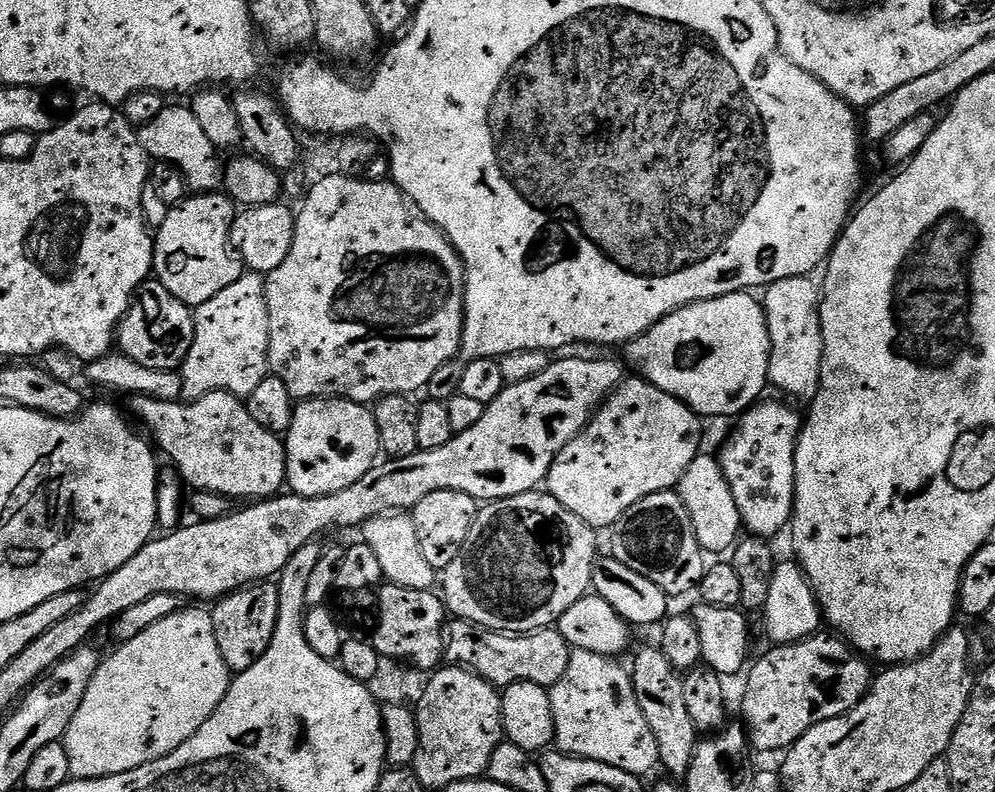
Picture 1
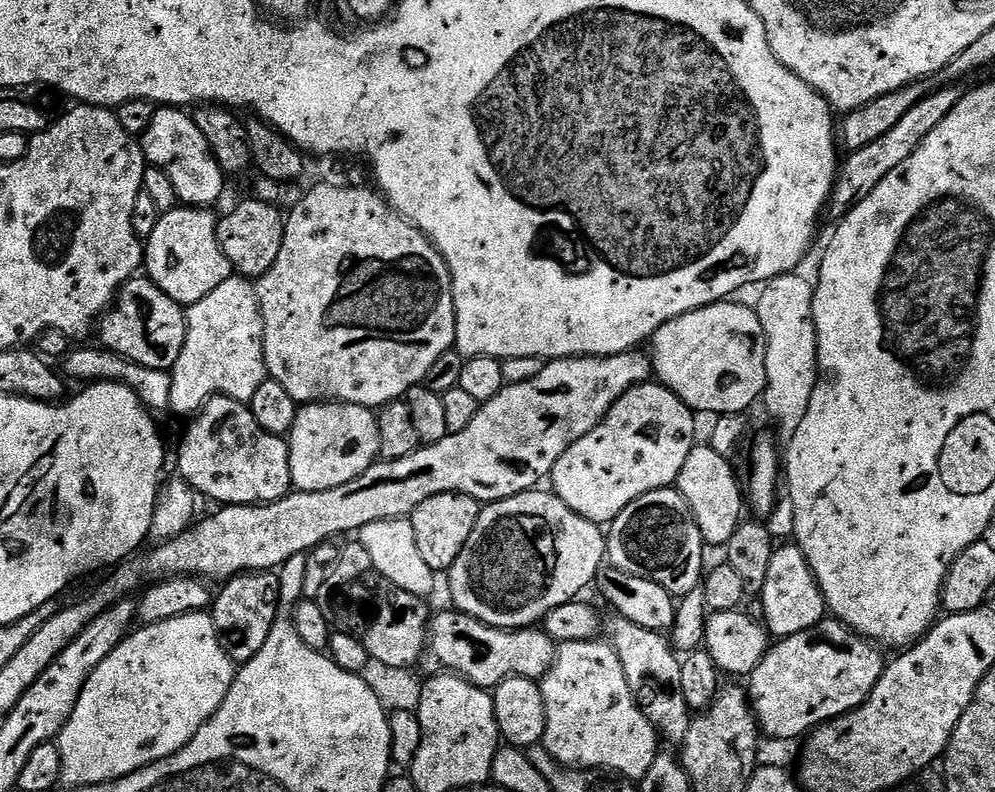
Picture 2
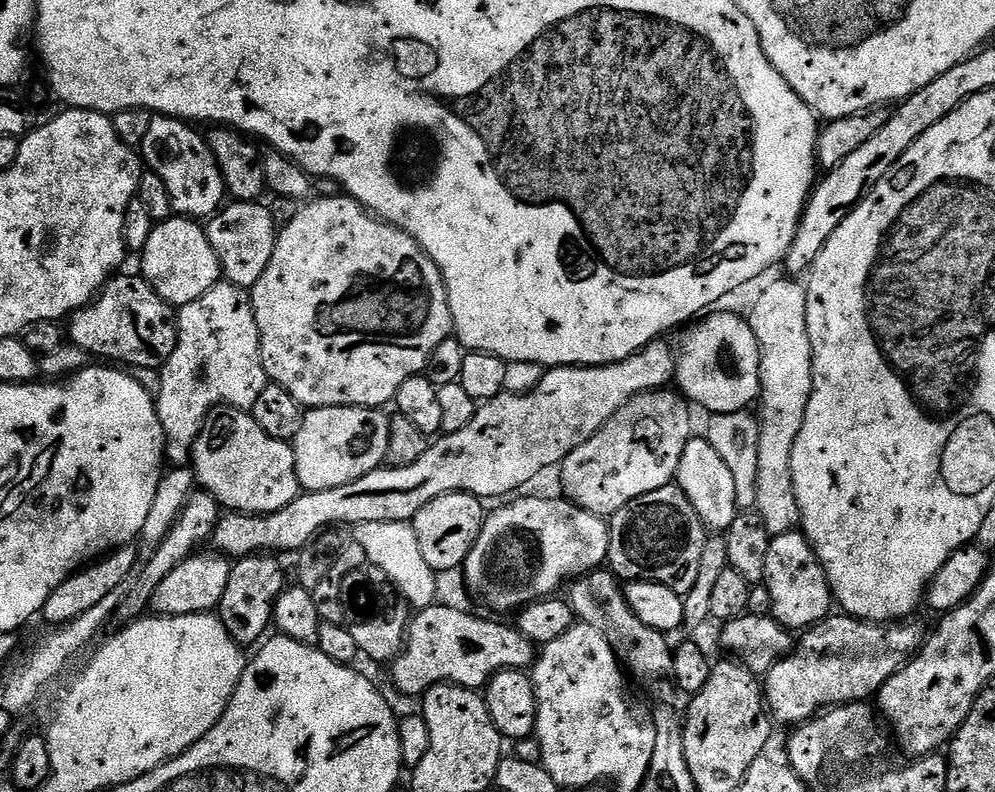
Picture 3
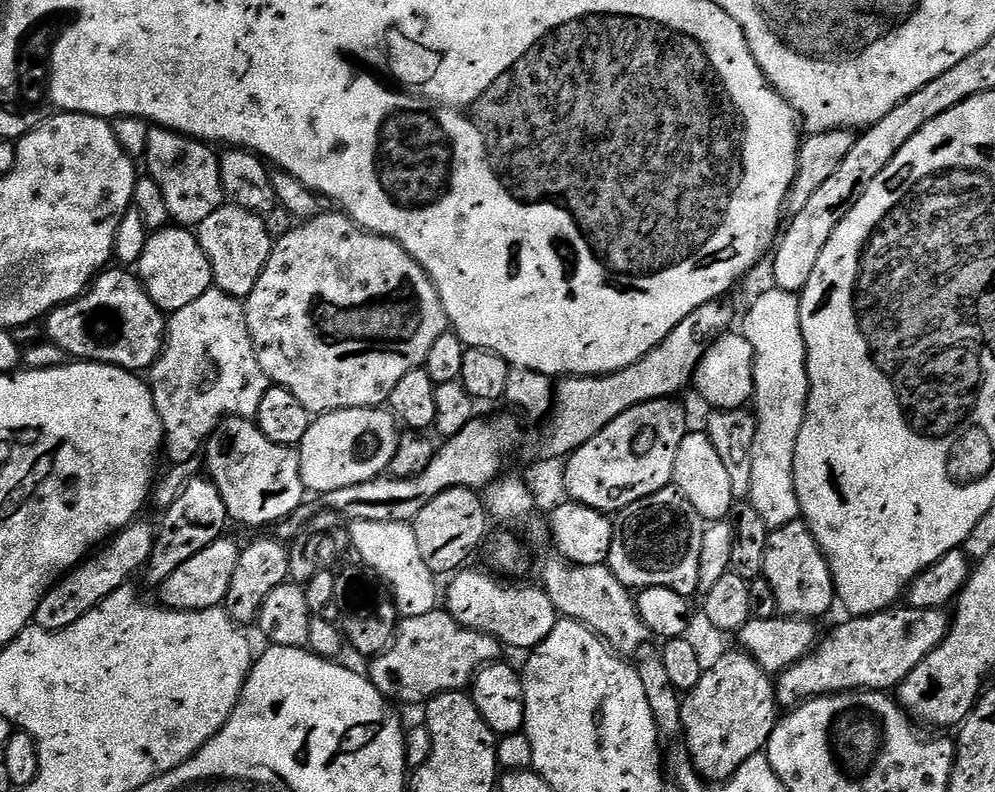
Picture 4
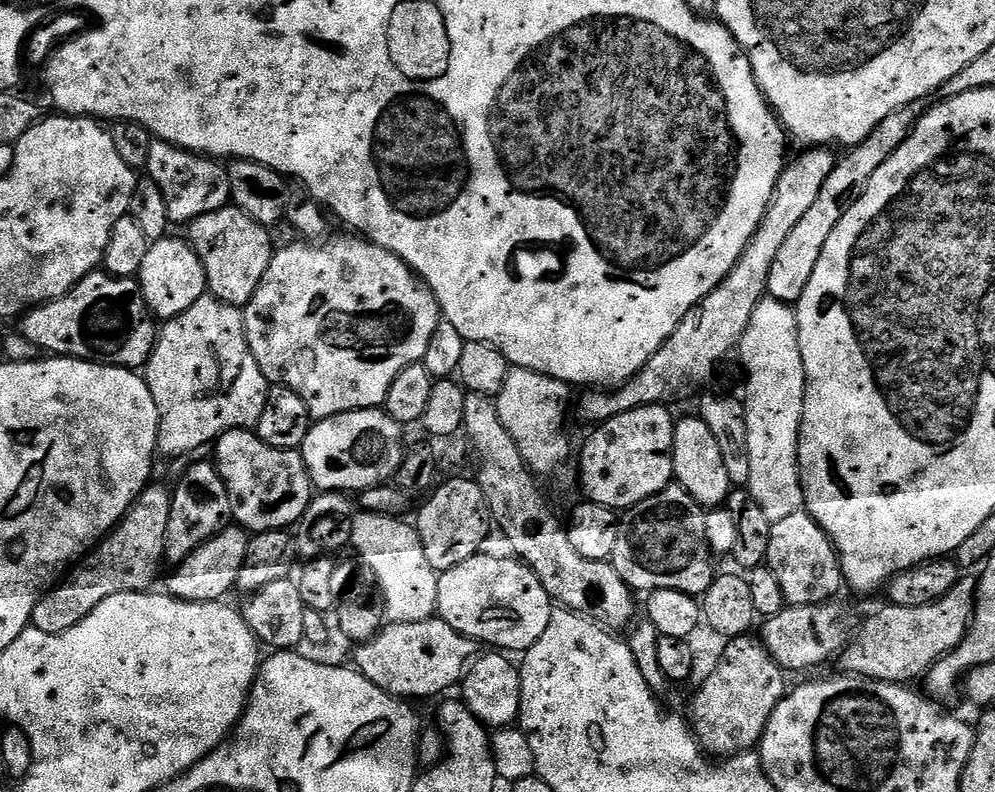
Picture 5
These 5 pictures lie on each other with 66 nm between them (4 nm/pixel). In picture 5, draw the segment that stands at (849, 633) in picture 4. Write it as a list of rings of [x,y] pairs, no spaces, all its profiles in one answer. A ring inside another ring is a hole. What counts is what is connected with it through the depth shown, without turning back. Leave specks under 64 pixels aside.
[[[962,578],[940,600],[930,602],[930,606],[898,606],[888,604],[881,612],[876,612],[864,625],[859,625],[854,639],[844,649],[839,657],[838,664],[841,664],[843,671],[848,674],[855,674],[870,680],[881,680],[887,684],[911,685],[911,680],[919,681],[937,664],[944,656],[949,656],[953,650],[962,642],[962,638],[968,633],[968,627],[972,621],[972,615],[976,609],[976,580]]]

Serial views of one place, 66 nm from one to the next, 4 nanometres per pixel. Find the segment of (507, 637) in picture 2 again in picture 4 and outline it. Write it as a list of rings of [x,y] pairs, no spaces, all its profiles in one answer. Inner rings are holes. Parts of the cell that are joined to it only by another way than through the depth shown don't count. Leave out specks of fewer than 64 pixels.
[[[437,610],[430,614],[403,617],[397,623],[392,643],[380,653],[371,657],[367,677],[389,701],[398,700],[403,704],[425,704],[433,700],[438,692],[459,692],[471,685],[475,675],[488,664],[501,659],[502,645],[488,633],[468,629],[457,622],[447,610]]]

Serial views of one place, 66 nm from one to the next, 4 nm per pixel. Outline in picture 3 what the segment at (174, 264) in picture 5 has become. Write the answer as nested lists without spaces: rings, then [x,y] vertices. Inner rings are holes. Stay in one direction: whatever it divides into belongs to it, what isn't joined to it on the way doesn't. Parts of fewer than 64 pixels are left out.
[[[173,215],[170,220],[159,221],[139,260],[144,267],[144,279],[167,304],[173,306],[183,306],[202,298],[202,294],[222,280],[218,254],[214,254],[214,246],[210,246],[205,225],[186,216]]]

